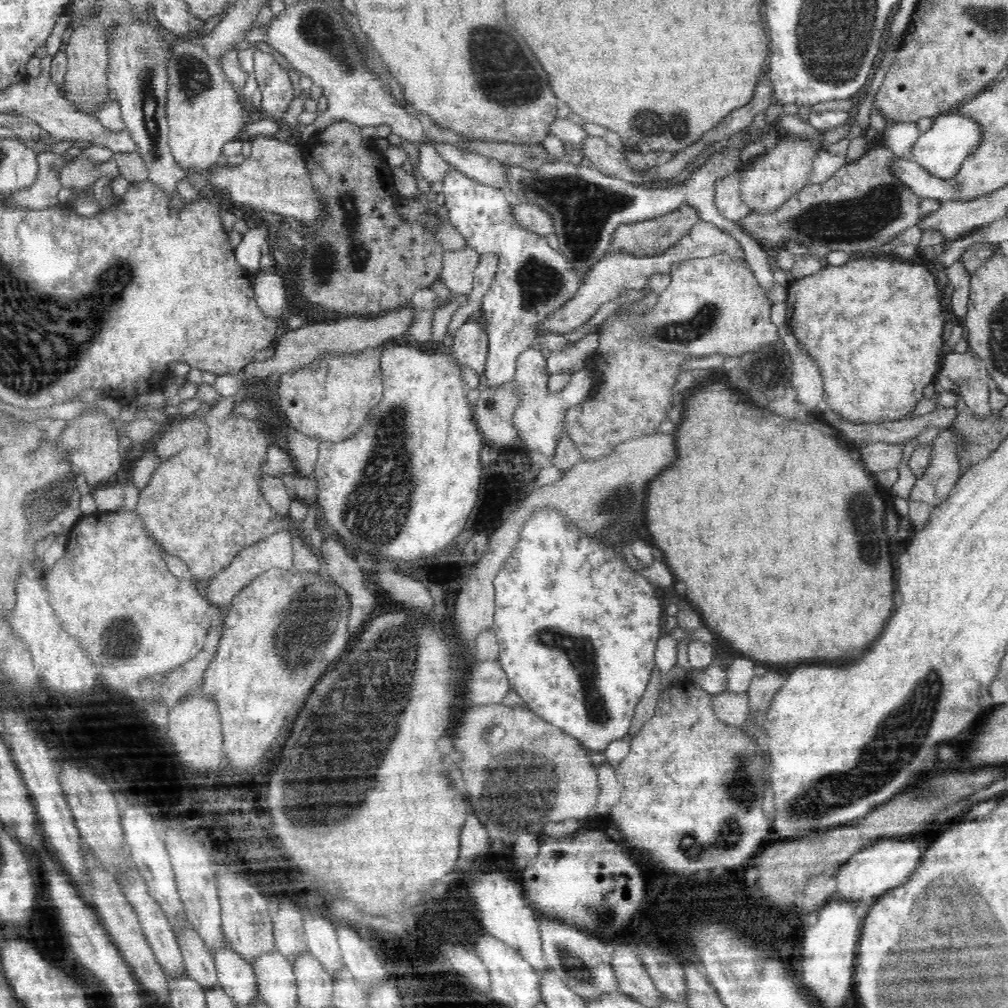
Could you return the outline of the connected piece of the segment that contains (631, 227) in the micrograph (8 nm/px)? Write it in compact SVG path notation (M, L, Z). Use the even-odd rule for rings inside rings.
M682 207L650 220L622 224L613 236L609 252L627 250L638 258L662 254L675 247L696 222L696 211Z

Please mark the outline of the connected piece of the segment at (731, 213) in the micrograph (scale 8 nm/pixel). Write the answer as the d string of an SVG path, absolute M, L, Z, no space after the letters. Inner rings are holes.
M737 172L715 182L714 205L727 221L735 222L748 214L748 209L740 203L738 197Z

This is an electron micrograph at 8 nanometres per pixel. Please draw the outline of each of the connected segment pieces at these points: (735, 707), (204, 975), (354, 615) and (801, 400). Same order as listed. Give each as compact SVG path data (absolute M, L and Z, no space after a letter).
M723 693L710 695L710 709L718 721L731 727L742 726L746 720L748 699L746 693Z
M190 927L183 935L182 938L177 938L177 942L183 953L187 976L206 994L221 988L215 960L199 940L197 933Z
M335 536L324 538L319 554L323 562L327 565L331 583L335 584L335 587L342 589L346 593L346 597L348 597L348 624L346 624L346 635L348 635L348 640L351 641L350 644L352 644L352 640L358 638L363 628L370 622L372 612L378 608L378 600L372 594L370 586L366 586L364 575L367 575L367 570L362 574L362 570L364 569L357 565L354 555L350 554L338 538L335 538Z
M788 325L777 326L777 334L782 337L793 358L792 387L796 388L796 402L804 408L804 412L812 414L824 396L822 378L818 374L818 368L814 366L812 360L806 360L800 355L794 335L790 333Z

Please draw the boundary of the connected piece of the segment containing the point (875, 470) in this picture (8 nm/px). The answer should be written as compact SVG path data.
M868 443L860 448L860 462L865 472L877 480L878 474L897 469L902 459L902 453L901 448L897 448L895 444Z

